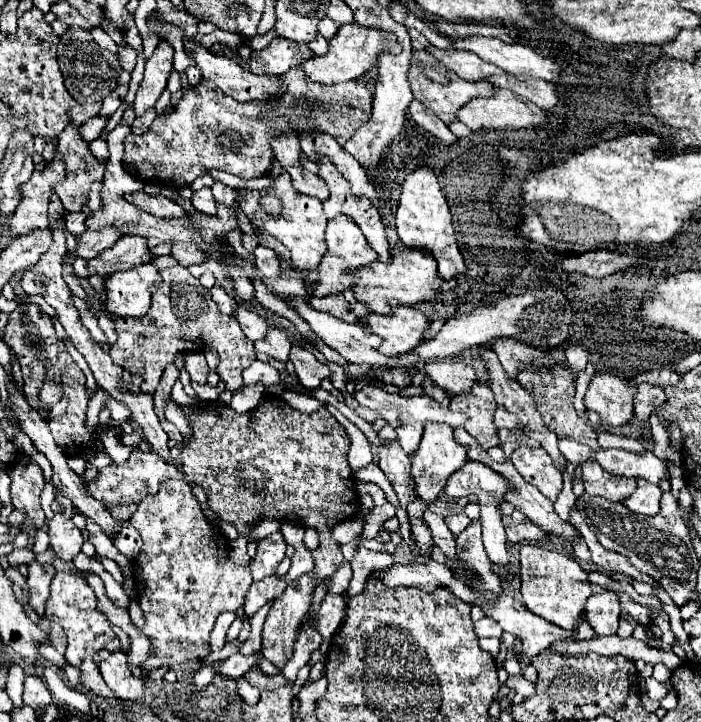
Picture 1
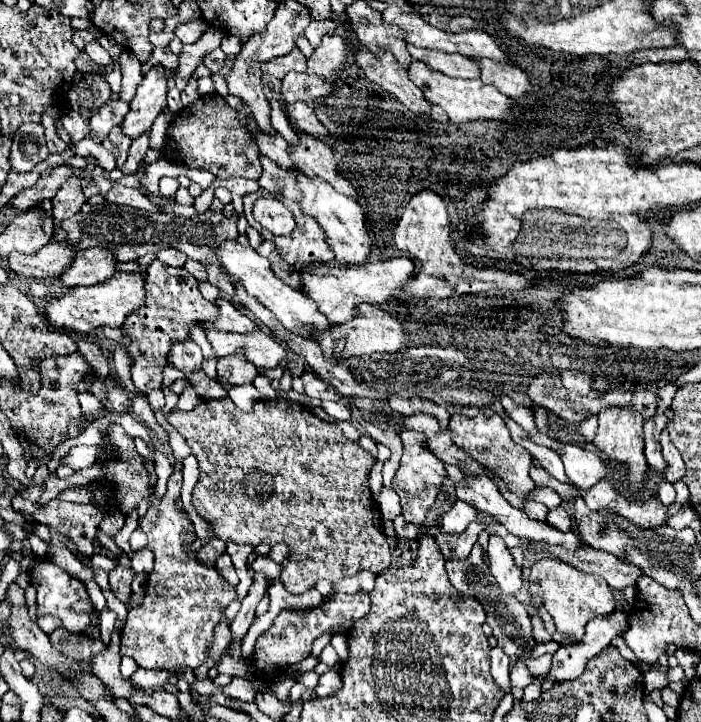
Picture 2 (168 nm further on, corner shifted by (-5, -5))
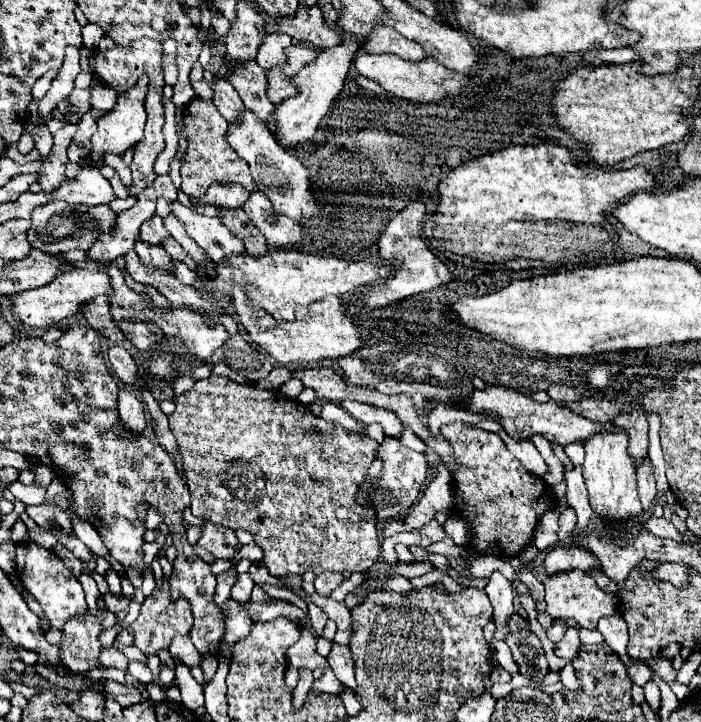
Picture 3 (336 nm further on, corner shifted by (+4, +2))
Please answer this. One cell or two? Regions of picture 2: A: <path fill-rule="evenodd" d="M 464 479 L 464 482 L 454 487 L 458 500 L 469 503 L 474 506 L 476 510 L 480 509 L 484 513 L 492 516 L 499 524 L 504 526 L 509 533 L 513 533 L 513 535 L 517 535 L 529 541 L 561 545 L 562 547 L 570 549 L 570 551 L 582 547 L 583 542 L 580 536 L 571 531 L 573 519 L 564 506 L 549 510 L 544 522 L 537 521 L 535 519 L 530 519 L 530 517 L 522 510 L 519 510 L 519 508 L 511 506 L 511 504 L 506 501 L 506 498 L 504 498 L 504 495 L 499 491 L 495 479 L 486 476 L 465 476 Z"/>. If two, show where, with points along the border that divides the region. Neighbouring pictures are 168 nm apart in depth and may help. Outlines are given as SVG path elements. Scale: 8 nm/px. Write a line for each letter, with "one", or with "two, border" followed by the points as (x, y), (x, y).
A: two, border (544, 522), (561, 531), (570, 530)

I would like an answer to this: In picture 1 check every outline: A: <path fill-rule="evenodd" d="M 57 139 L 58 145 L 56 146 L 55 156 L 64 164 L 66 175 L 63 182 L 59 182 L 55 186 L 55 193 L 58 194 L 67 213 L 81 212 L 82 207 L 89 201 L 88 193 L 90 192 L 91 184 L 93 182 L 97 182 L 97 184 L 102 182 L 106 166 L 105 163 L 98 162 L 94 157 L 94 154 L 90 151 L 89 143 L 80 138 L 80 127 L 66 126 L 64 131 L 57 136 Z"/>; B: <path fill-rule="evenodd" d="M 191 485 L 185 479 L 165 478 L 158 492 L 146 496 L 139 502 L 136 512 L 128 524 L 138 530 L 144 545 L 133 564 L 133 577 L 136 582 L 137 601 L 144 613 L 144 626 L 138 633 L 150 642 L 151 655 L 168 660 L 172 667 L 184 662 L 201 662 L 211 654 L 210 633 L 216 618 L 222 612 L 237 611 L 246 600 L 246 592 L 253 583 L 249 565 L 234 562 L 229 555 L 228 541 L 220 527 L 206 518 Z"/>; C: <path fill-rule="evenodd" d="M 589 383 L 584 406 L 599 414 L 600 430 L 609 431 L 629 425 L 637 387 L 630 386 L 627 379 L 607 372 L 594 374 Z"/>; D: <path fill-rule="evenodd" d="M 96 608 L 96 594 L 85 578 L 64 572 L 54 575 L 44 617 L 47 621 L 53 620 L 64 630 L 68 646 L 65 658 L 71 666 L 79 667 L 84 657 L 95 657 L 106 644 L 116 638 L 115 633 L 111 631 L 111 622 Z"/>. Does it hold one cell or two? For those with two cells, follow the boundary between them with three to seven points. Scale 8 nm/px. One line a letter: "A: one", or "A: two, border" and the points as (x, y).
A: one
B: one
C: one
D: one

